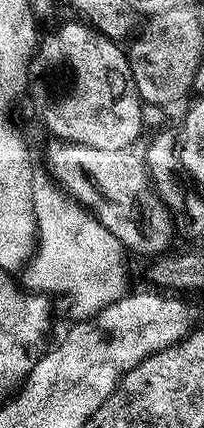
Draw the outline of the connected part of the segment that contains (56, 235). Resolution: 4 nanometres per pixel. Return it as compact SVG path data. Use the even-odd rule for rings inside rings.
M42 184L35 185L34 187L34 208L35 208L35 228L37 230L36 235L36 245L33 254L30 255L26 265L22 267L20 271L21 285L25 287L27 291L33 292L39 296L51 296L50 294L67 294L68 297L74 301L74 306L79 310L81 317L83 319L93 318L97 316L104 308L108 308L108 304L112 304L116 300L126 297L128 293L128 287L125 286L126 278L124 276L126 272L126 257L128 257L127 251L124 249L122 242L116 240L116 236L112 236L110 232L103 226L101 226L97 220L93 218L89 213L81 212L79 209L73 208L72 210L68 205L70 205L59 193L55 190L53 185L42 186Z

